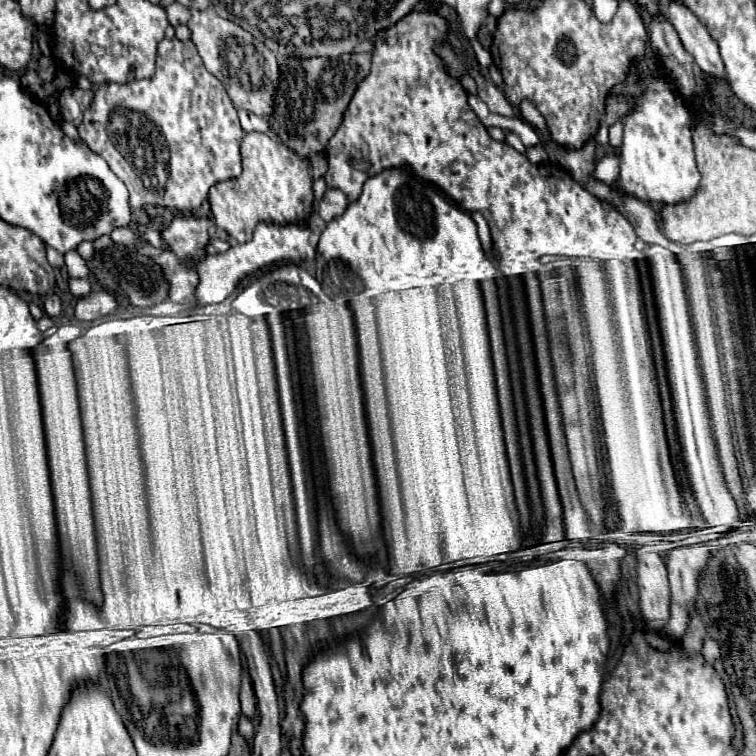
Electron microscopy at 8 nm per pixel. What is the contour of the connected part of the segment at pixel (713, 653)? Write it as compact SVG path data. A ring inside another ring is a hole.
M705 641L703 649L701 649L701 655L703 655L703 661L707 665L713 665L713 659L721 656L721 646L717 641Z

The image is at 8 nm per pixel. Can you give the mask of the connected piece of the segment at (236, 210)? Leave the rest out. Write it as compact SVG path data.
M245 133L241 141L243 173L235 179L215 183L209 189L211 213L217 227L227 231L237 243L247 243L257 223L295 223L313 209L313 189L309 165L289 151L279 139L265 133Z

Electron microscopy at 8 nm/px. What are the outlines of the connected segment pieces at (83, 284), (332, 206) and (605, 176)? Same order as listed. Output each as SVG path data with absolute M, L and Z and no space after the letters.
M69 279L69 291L76 298L87 296L91 293L91 283L89 279Z
M327 189L327 193L325 193L325 197L321 199L321 203L319 203L319 217L325 221L325 223L329 223L331 219L335 219L335 217L339 217L345 209L347 209L347 197L345 197L345 193L341 191L341 189Z
M615 151L607 153L603 159L599 159L595 163L593 179L601 181L605 185L613 185L615 183L615 179L617 179L617 153Z

